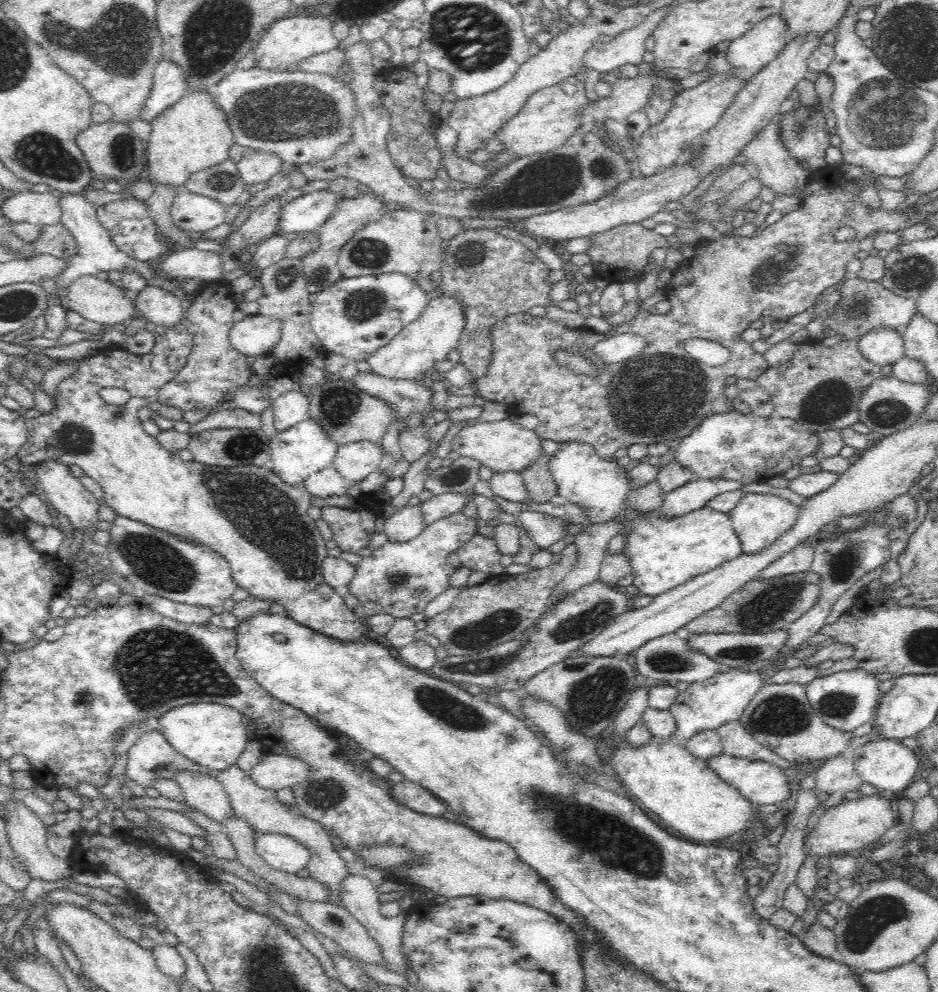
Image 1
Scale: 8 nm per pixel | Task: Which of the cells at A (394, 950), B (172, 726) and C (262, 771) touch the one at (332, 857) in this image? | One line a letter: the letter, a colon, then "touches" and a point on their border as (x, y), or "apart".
A: touches (340, 881)
B: touches (224, 769)
C: touches (259, 785)

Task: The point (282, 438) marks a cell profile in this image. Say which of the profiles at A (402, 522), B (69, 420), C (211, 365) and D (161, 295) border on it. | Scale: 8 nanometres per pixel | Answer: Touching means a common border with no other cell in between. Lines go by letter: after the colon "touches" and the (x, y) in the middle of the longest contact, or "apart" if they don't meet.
A: apart
B: touches (283, 481)
C: apart
D: apart

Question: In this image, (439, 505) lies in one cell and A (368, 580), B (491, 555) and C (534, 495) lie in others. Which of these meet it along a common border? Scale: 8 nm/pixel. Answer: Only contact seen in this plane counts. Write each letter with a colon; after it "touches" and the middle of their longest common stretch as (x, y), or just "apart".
A: touches (442, 518)
B: apart
C: apart

